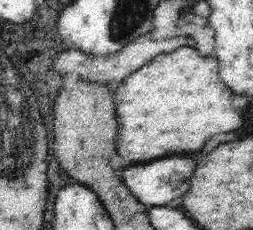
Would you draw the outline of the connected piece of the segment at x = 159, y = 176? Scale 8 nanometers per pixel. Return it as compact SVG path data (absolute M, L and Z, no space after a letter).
M173 156L173 158L161 158L161 160L153 160L149 164L141 164L141 166L129 166L123 169L120 174L122 184L129 189L129 192L138 201L147 208L155 206L165 206L171 200L175 200L177 196L183 196L189 190L189 180L195 172L195 162L189 156Z

